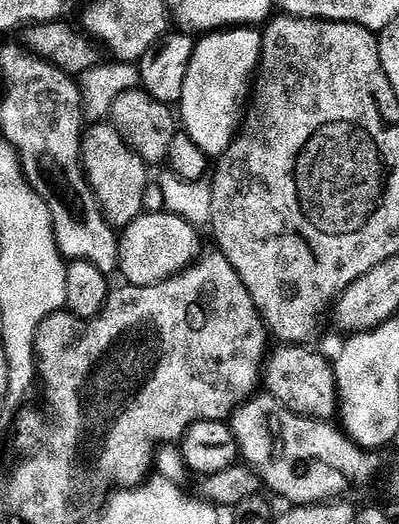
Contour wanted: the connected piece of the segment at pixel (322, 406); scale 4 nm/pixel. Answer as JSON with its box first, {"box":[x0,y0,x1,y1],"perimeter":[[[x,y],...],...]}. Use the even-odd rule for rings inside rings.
{"box":[266,345,338,419],"perimeter":[[[282,345],[278,350],[274,349],[266,367],[267,388],[294,415],[317,419],[333,418],[338,405],[335,368],[329,360],[327,362],[320,354],[308,349],[310,348],[302,345]]]}

